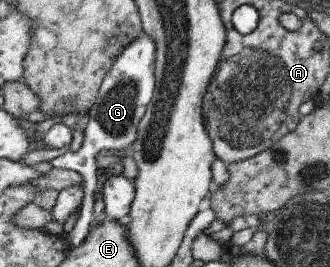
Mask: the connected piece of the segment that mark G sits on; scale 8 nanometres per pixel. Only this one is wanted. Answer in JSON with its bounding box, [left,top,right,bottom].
[52,34,156,251]

